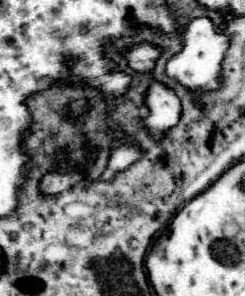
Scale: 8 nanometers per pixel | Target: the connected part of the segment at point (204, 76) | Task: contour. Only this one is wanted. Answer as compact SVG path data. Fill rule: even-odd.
M197 18L189 24L189 28L183 34L183 50L167 62L167 74L175 78L179 84L195 90L197 94L215 90L219 88L221 60L225 56L227 46L229 46L229 38L223 34L217 34L209 18Z

